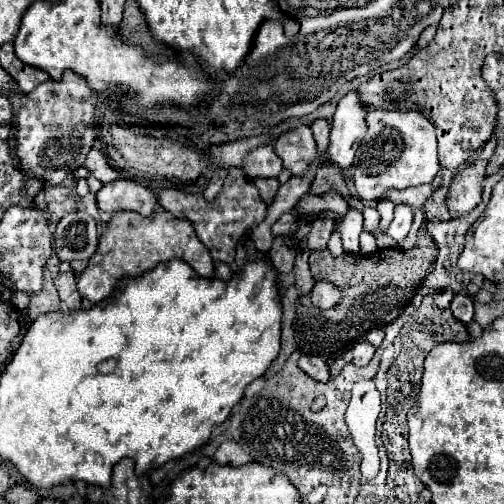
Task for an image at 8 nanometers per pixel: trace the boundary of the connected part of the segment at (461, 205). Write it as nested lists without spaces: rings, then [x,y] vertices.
[[[473,164],[461,168],[451,182],[447,208],[457,214],[471,212],[481,202],[481,180],[483,180],[483,164]]]

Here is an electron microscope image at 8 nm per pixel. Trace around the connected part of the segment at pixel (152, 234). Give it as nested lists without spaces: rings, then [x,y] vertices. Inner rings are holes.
[[[115,212],[99,238],[97,252],[89,258],[89,266],[77,278],[77,290],[89,302],[101,302],[113,292],[119,278],[139,276],[175,256],[185,260],[203,278],[213,276],[213,258],[199,242],[191,222],[179,220],[171,212],[153,212],[147,218],[135,212]]]

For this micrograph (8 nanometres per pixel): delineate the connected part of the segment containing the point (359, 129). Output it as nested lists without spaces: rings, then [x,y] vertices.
[[[349,92],[341,98],[331,126],[331,142],[327,148],[325,160],[339,166],[349,168],[353,164],[355,150],[361,144],[361,138],[365,136],[365,114],[367,108],[359,104],[357,92]]]

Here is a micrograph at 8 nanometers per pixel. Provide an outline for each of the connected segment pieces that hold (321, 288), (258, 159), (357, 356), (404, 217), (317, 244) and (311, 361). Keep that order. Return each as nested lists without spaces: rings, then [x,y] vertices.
[[[317,282],[311,290],[311,300],[317,308],[331,308],[339,302],[339,290],[333,284],[327,282]]]
[[[271,144],[253,148],[243,158],[243,166],[241,166],[243,176],[249,180],[253,180],[253,178],[277,178],[281,170],[283,170],[283,164],[279,158],[275,158]]]
[[[367,340],[357,342],[357,344],[353,346],[353,364],[365,366],[365,364],[369,364],[369,360],[373,358],[373,354],[375,354],[375,346],[371,346]]]
[[[397,204],[395,206],[395,218],[393,218],[387,234],[391,238],[395,238],[397,242],[401,242],[407,236],[409,228],[411,228],[411,222],[413,222],[413,210],[411,210],[411,206]]]
[[[329,218],[315,220],[311,226],[311,232],[309,232],[309,248],[311,250],[323,250],[329,242],[329,236],[333,234],[333,228],[335,228],[335,222]]]
[[[305,354],[299,358],[299,368],[309,374],[313,380],[317,382],[327,382],[329,380],[329,370],[327,370],[327,364],[315,356],[315,354]]]

